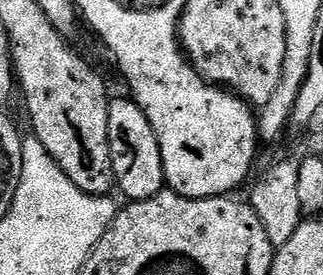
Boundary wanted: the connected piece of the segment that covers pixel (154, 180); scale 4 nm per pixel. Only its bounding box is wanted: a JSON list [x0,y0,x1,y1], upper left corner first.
[109,97,167,202]

